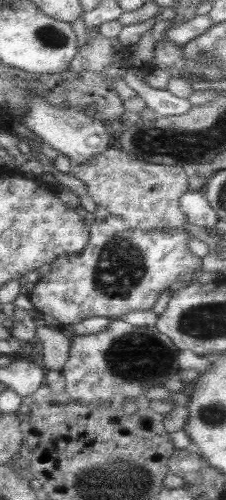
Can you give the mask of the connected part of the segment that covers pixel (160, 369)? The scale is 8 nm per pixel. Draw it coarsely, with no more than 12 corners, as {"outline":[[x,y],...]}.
{"outline":[[111,319],[70,336],[64,391],[121,409],[175,377],[155,327]]}

